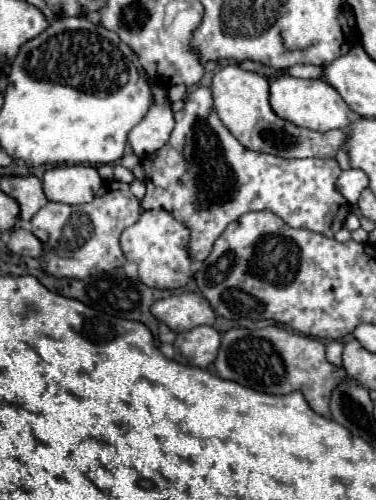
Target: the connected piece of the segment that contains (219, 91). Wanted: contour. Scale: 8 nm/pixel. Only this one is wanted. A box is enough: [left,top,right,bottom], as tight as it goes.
[212,66,348,158]

